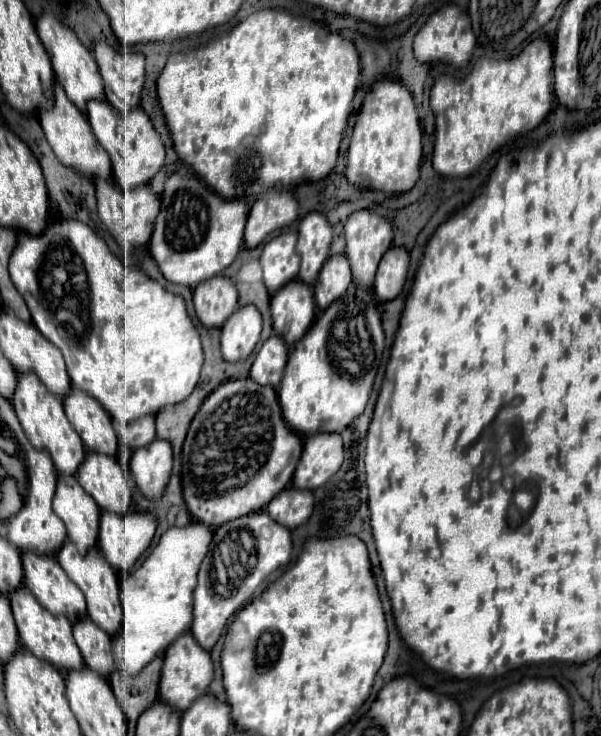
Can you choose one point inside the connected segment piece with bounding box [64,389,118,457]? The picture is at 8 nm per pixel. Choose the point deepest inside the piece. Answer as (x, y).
(85, 413)

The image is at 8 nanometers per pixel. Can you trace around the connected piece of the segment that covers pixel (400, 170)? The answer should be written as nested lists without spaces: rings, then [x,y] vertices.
[[[378,79],[368,91],[348,147],[346,177],[356,187],[402,193],[414,187],[422,161],[422,127],[412,93],[392,79]]]

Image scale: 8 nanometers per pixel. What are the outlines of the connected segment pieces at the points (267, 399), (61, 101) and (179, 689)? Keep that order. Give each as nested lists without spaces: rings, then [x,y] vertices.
[[[228,379],[214,389],[200,405],[196,417],[190,423],[190,431],[182,449],[182,491],[184,501],[192,517],[200,519],[208,527],[220,527],[236,517],[256,513],[278,491],[282,491],[300,459],[302,441],[288,429],[278,407],[278,395],[270,385],[258,385],[252,379]]]
[[[58,83],[54,85],[52,107],[46,111],[40,111],[38,117],[40,117],[40,125],[44,129],[44,135],[52,147],[52,151],[66,167],[72,167],[72,169],[84,173],[86,177],[108,179],[112,175],[110,157],[106,155],[106,151],[98,143],[98,139],[94,139],[94,133],[90,131],[90,123],[88,123],[86,115],[82,111],[78,111],[78,107],[74,107],[74,103],[70,103],[70,99],[66,99],[66,91],[62,91],[62,87],[58,87]]]
[[[182,633],[164,653],[162,675],[160,675],[160,699],[184,711],[190,703],[200,697],[212,681],[212,659],[206,649],[202,649],[190,633]]]

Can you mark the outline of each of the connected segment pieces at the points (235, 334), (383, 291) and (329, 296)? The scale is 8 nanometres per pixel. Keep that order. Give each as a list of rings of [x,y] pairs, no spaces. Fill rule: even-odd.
[[[244,305],[222,325],[222,355],[226,361],[246,359],[262,333],[262,317],[254,305]]]
[[[390,247],[390,251],[386,251],[374,279],[374,293],[380,301],[390,301],[402,291],[408,267],[410,259],[404,247]]]
[[[330,255],[330,259],[324,263],[314,283],[316,305],[320,309],[326,309],[330,303],[334,303],[338,297],[344,295],[350,283],[352,283],[352,271],[346,255]]]

